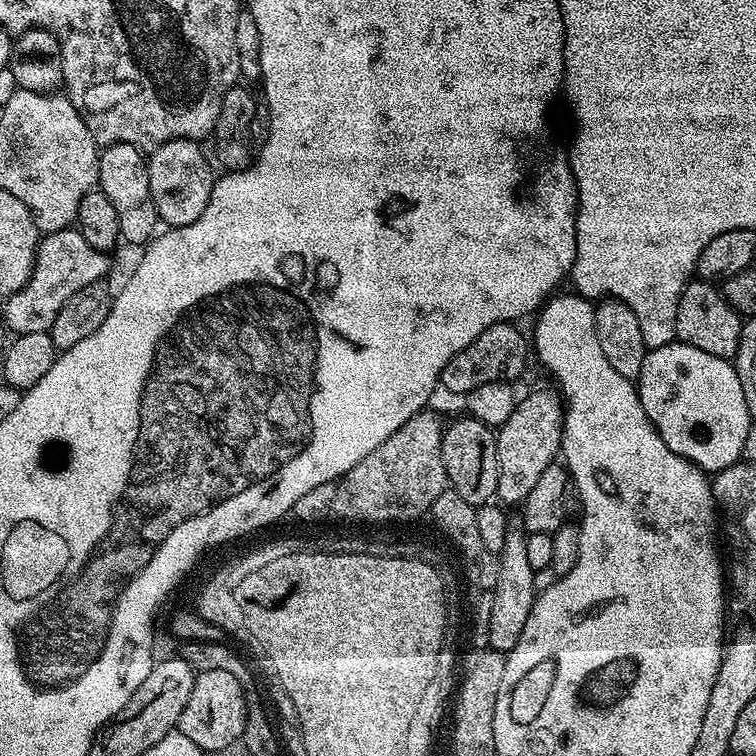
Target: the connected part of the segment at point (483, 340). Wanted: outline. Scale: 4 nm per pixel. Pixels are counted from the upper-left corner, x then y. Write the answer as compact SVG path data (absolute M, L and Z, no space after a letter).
M505 322L482 330L482 334L478 334L478 338L474 338L474 342L466 346L466 350L454 354L454 358L446 362L446 366L440 371L442 388L464 398L470 390L478 386L486 386L486 382L498 382L499 380L516 382L528 364L528 356L530 360L529 341L525 333L523 336L516 327L515 323Z

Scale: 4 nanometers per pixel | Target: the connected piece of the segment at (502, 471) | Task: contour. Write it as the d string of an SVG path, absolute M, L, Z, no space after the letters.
M559 391L532 392L517 403L514 414L510 414L510 418L495 433L498 468L496 496L501 505L523 505L542 470L546 470L546 466L561 455L565 411Z

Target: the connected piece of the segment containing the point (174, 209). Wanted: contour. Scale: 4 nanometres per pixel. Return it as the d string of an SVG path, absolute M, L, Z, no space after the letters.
M171 140L151 149L147 157L150 194L154 198L156 215L173 229L193 224L210 202L214 175L201 145L195 140Z

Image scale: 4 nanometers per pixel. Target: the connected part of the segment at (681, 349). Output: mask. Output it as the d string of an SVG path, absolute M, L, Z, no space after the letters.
M679 342L649 348L638 377L638 391L642 410L658 430L662 442L666 442L674 454L695 464L701 472L715 474L741 459L743 442L754 425L754 417L748 412L746 394L732 360L723 360L714 354L706 354L706 350L698 350L698 346Z

